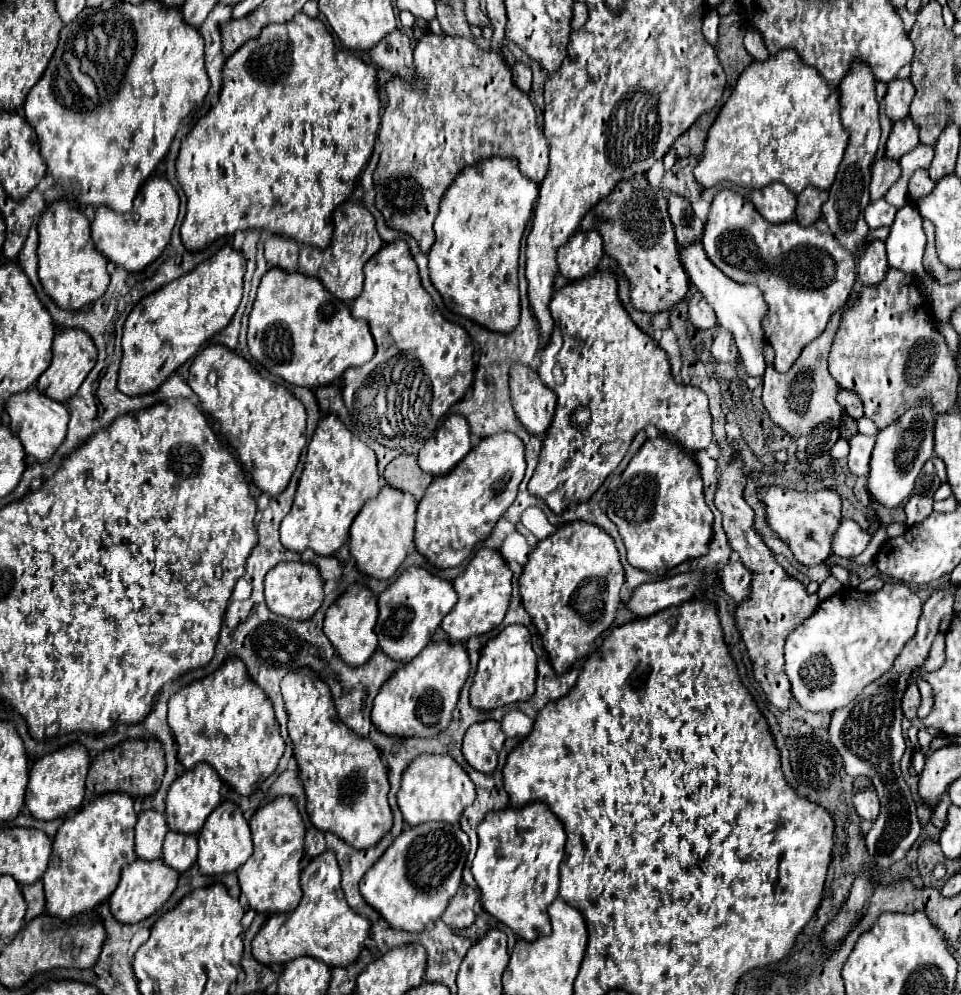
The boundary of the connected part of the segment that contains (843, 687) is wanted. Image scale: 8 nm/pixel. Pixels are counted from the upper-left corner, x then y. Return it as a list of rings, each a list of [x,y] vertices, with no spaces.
[[[885,582],[885,586],[873,594],[843,588],[825,602],[821,602],[819,608],[789,634],[785,644],[785,674],[801,708],[809,712],[829,714],[837,708],[851,704],[851,700],[855,700],[855,696],[859,696],[859,692],[867,684],[889,672],[895,658],[903,650],[903,644],[917,632],[921,606],[921,598],[901,582]]]

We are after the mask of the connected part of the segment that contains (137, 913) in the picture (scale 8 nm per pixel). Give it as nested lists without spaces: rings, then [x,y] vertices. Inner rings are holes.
[[[137,858],[135,862],[131,862],[129,866],[125,866],[121,870],[119,884],[117,884],[115,892],[109,898],[111,914],[121,924],[137,924],[137,922],[149,918],[151,914],[155,914],[171,898],[171,894],[177,888],[177,880],[179,880],[179,872],[169,868],[163,860],[147,862],[147,860]]]

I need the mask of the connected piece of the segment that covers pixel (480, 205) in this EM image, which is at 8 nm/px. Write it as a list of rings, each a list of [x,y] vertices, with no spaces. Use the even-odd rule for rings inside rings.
[[[491,158],[491,160],[483,160],[481,164],[477,166],[471,166],[471,168],[465,168],[451,184],[451,188],[443,194],[443,200],[441,200],[441,206],[439,206],[439,214],[435,218],[435,224],[433,224],[433,230],[435,230],[435,244],[433,248],[429,250],[427,258],[429,258],[429,278],[433,282],[433,286],[437,288],[437,292],[441,294],[443,298],[443,304],[453,310],[455,314],[459,316],[465,316],[473,322],[479,322],[483,328],[491,330],[491,332],[513,332],[519,324],[519,278],[517,278],[517,272],[519,272],[519,244],[521,244],[521,238],[523,238],[523,232],[525,232],[525,226],[533,214],[533,208],[535,208],[535,200],[537,200],[537,194],[539,194],[539,186],[531,180],[527,180],[519,168],[517,168],[517,160],[503,160],[503,158]]]

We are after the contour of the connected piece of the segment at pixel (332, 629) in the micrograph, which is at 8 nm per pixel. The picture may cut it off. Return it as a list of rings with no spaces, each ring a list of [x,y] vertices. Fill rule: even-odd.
[[[353,584],[329,606],[325,614],[323,632],[333,644],[335,652],[341,656],[341,660],[351,668],[357,668],[363,666],[377,648],[377,634],[373,630],[375,622],[377,622],[377,596],[367,586]]]

